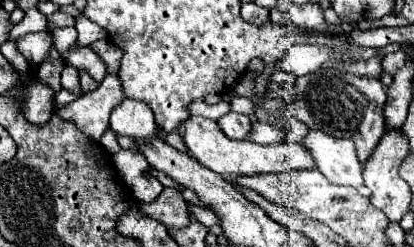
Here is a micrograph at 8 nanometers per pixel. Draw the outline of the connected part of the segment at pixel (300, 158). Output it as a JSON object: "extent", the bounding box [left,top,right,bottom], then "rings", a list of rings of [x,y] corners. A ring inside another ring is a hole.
{"extent":[184,117,316,179],"rings":[[[190,117],[184,123],[184,143],[204,167],[216,171],[218,175],[232,179],[232,177],[244,177],[244,175],[262,175],[262,173],[288,173],[288,171],[300,171],[300,169],[312,169],[316,167],[314,159],[306,151],[304,145],[284,141],[276,145],[258,145],[252,141],[232,141],[228,139],[216,121],[206,117]]]}

